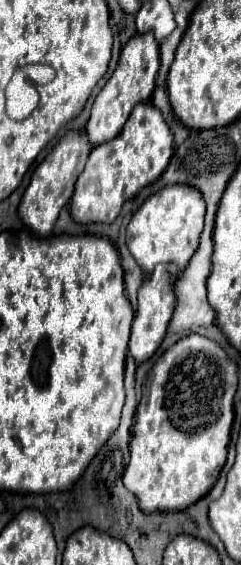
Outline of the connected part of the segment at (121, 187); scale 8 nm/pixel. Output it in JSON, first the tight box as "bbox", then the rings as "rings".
{"bbox":[71,101,173,223],"rings":[[[151,101],[139,103],[127,119],[119,137],[93,147],[83,173],[77,179],[77,191],[71,197],[71,213],[77,223],[101,221],[113,223],[123,203],[135,197],[145,185],[153,183],[167,169],[173,155],[173,133],[163,115]]]}

